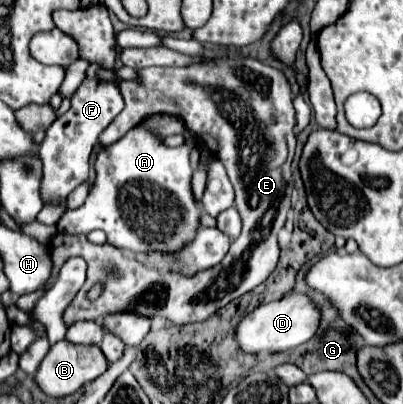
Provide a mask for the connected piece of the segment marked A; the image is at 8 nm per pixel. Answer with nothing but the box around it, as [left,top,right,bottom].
[57,123,201,253]

